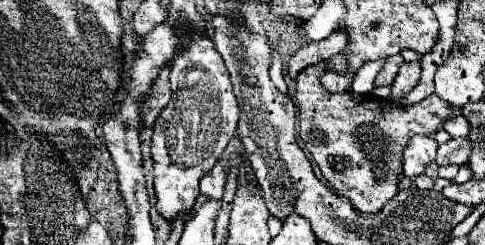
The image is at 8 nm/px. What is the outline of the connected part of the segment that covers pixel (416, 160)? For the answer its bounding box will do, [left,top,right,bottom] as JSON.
[403,136,439,178]

